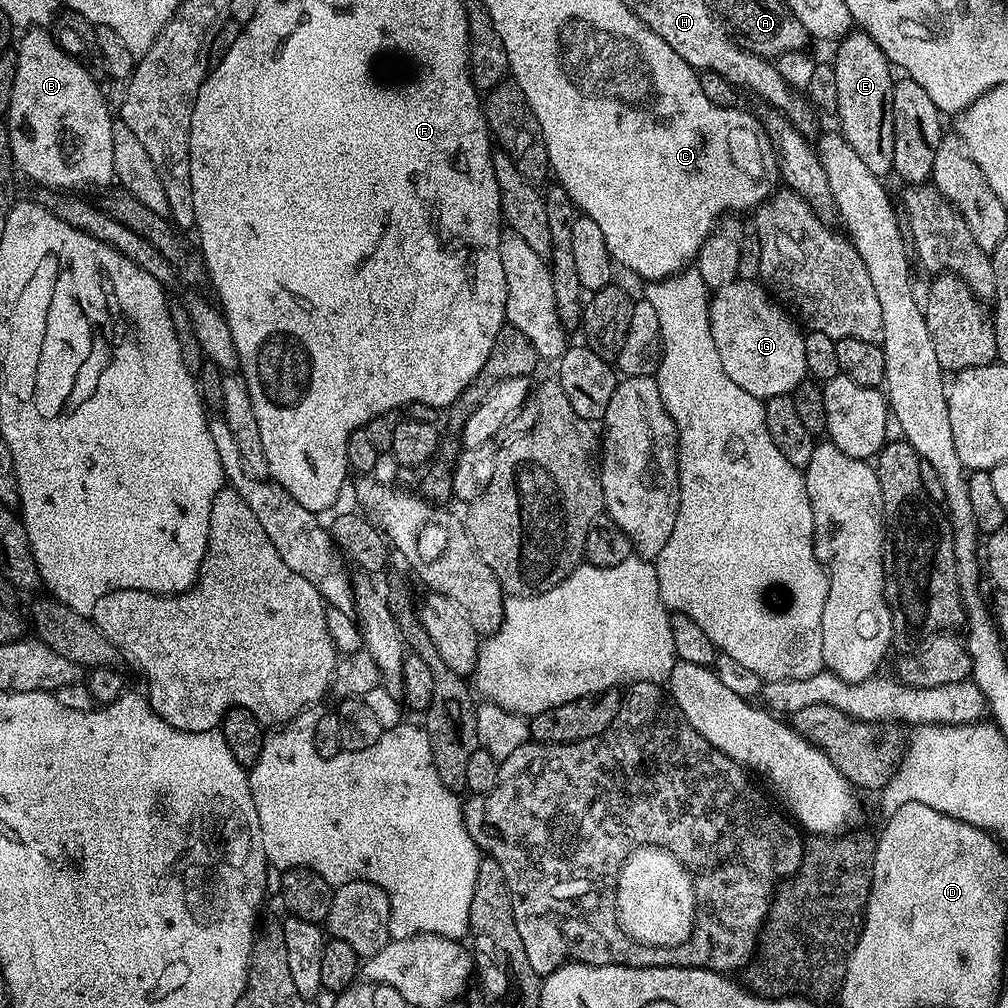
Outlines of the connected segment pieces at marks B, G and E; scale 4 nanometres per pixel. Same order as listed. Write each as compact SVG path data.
M32 26L15 45L16 73L14 74L14 94L10 98L6 123L12 163L33 180L33 185L49 190L69 190L79 184L113 183L114 138L112 121L114 112L104 101L104 92L96 85L91 71L79 64L66 50L56 44L47 27Z
M737 278L726 286L715 289L708 301L708 313L710 334L714 334L714 346L718 346L722 370L726 370L726 378L730 378L734 386L746 390L746 394L756 396L762 402L771 396L787 396L795 392L798 385L808 376L805 333L798 327L797 321L756 280Z
M859 30L847 32L844 39L839 41L835 48L836 60L833 59L831 65L834 70L834 76L837 78L837 108L834 116L835 119L840 119L838 131L846 142L850 142L850 146L854 146L854 151L858 153L858 158L862 158L864 165L875 176L887 177L894 166L893 65L889 64L886 54L880 49L878 42L874 42L874 38L870 38L870 34Z

